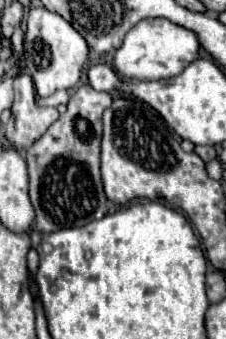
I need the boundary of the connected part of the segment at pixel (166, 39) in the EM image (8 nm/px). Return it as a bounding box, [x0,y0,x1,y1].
[115,18,199,80]

